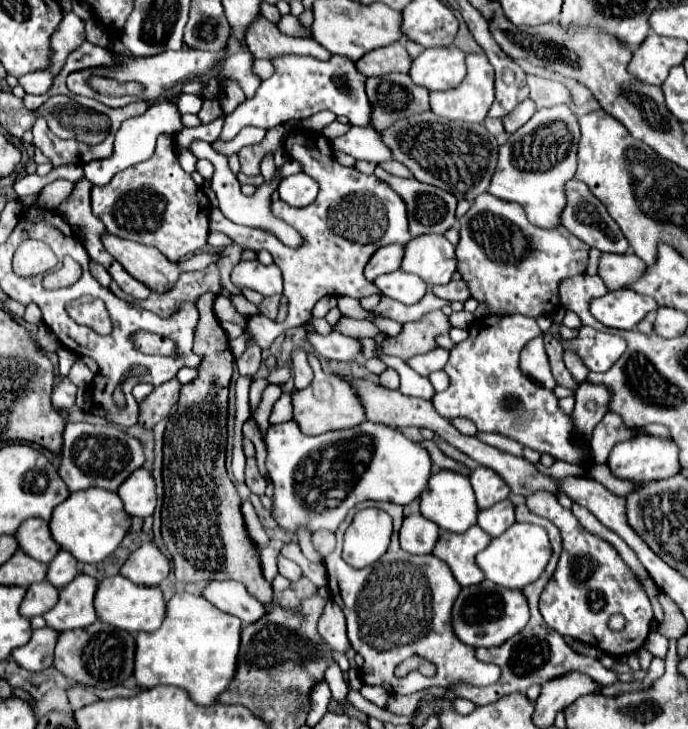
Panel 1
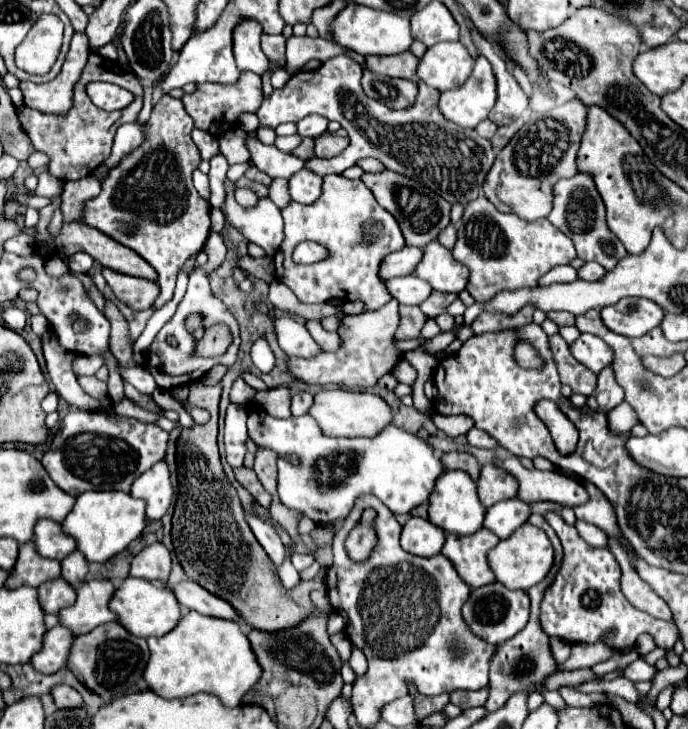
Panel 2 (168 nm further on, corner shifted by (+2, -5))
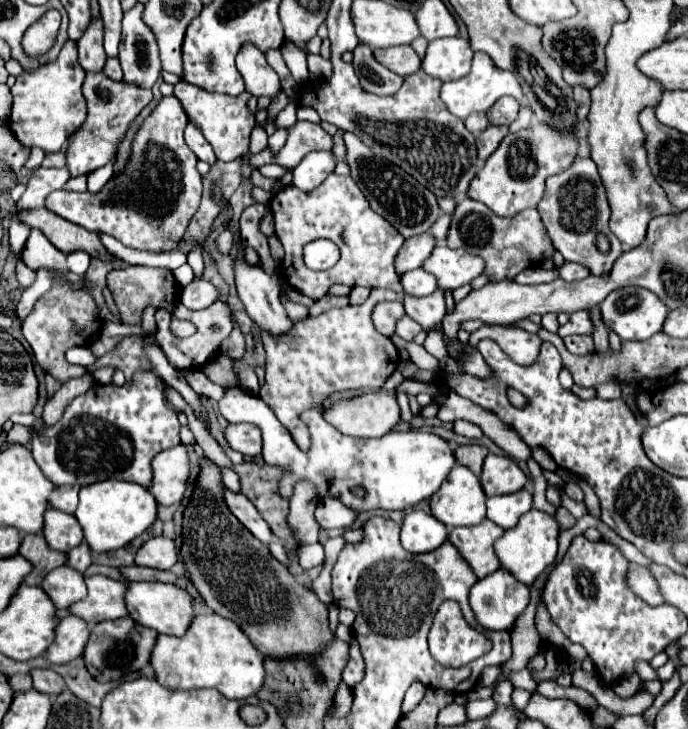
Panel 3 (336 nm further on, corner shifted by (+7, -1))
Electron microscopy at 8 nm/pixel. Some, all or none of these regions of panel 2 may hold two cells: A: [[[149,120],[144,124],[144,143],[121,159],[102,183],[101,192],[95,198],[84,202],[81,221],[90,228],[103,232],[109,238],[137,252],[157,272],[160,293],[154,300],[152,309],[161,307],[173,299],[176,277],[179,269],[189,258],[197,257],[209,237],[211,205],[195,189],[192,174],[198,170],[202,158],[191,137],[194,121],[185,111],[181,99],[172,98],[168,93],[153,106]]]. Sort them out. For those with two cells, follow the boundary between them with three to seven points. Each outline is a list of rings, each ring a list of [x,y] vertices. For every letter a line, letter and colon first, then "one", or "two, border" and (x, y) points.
A: one

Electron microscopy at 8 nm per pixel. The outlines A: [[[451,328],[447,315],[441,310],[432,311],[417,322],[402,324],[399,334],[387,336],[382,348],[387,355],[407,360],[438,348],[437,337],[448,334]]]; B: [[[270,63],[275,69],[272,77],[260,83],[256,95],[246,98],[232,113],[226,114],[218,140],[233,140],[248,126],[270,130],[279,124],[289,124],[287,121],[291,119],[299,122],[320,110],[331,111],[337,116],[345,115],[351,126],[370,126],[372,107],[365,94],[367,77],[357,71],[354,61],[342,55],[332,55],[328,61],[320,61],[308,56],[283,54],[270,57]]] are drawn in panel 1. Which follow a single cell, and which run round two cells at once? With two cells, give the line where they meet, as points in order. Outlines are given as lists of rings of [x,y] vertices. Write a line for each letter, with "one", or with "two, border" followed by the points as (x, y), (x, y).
A: one
B: one

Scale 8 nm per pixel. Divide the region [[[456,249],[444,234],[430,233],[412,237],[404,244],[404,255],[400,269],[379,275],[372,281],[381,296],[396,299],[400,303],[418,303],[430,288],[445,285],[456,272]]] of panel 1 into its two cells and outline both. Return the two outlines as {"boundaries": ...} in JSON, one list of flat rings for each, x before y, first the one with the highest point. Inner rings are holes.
{"boundaries":[[[444,234,418,235,404,244,401,270,418,275,428,289,449,283,456,266,455,246]],[[401,268,392,273,379,275,372,283,377,286,381,296,396,299,407,305,418,303,428,290,427,285,418,275,405,273]]]}

